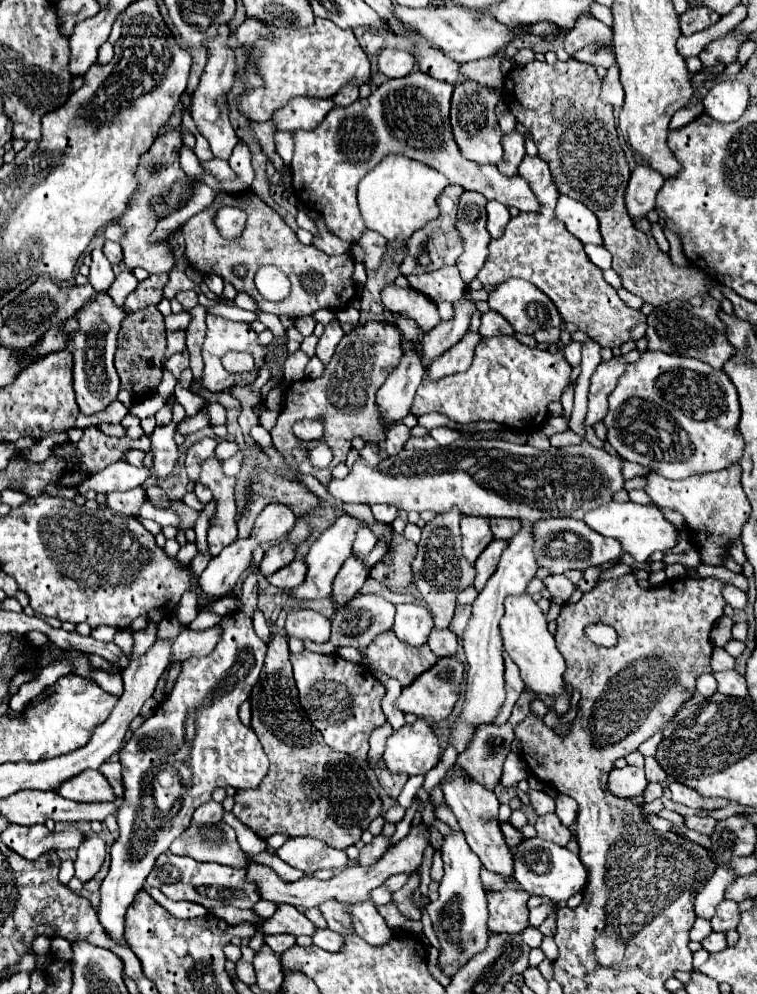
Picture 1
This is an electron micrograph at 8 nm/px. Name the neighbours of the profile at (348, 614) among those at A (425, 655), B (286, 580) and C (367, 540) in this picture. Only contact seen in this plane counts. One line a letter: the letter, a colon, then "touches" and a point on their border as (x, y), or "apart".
A: touches (375, 637)
B: apart
C: apart

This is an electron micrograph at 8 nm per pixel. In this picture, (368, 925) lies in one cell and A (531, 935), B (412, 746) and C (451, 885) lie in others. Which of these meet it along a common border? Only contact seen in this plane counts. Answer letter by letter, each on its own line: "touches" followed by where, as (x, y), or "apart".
A: apart
B: apart
C: apart

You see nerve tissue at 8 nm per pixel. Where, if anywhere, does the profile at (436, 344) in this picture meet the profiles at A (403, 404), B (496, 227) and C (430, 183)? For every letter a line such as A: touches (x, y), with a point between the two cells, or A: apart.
A: touches (419, 355)
B: apart
C: apart

